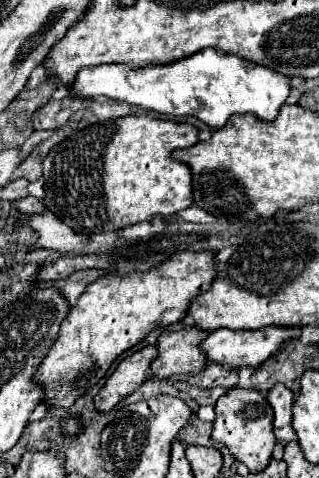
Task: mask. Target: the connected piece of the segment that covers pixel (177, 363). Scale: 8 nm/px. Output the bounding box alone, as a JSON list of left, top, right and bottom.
[151,327,209,379]

